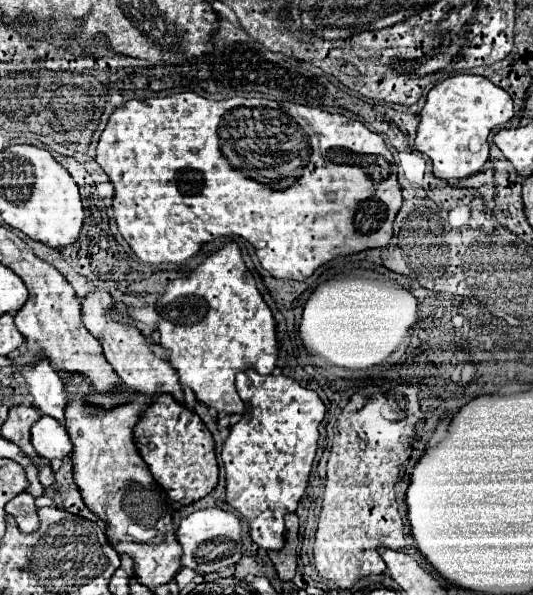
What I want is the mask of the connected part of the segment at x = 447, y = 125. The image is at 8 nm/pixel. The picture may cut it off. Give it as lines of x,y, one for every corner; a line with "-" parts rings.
453,75
429,91
419,117
415,149
431,159
435,177
445,181
465,179
475,175
489,159
487,137
491,129
511,117
513,99
507,91
479,75

